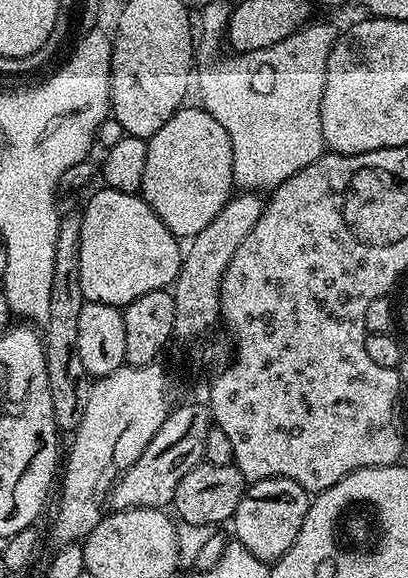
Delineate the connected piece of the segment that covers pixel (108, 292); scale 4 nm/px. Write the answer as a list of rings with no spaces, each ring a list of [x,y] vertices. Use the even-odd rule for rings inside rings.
[[[106,186],[100,189],[100,192],[92,194],[91,201],[81,209],[81,294],[84,301],[122,309],[141,298],[141,294],[170,289],[183,261],[180,241],[168,230],[165,222],[161,222],[161,218],[153,214],[142,195],[113,190]]]

